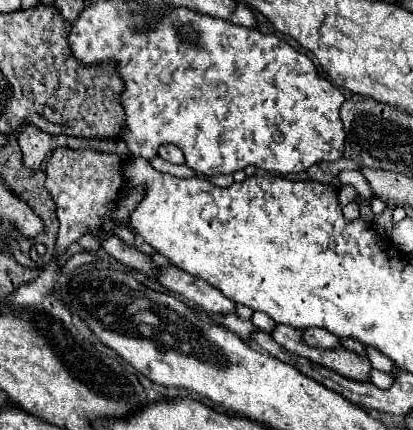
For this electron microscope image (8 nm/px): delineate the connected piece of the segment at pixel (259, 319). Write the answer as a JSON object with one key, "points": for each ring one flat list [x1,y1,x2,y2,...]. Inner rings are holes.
{"points":[[255,313,253,317,251,317,251,321,261,329,261,331,265,331,265,333,271,333,273,329,275,329,275,321,269,317,269,315,265,315,265,313]]}

